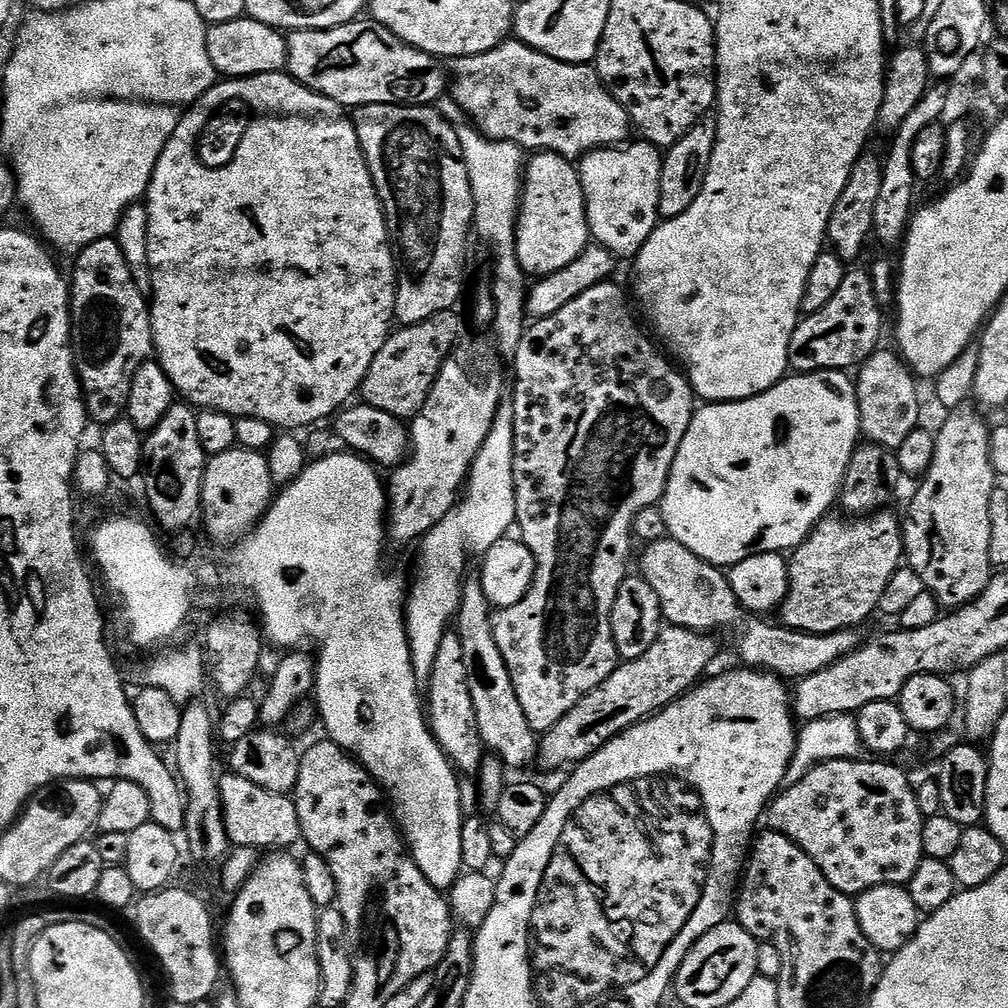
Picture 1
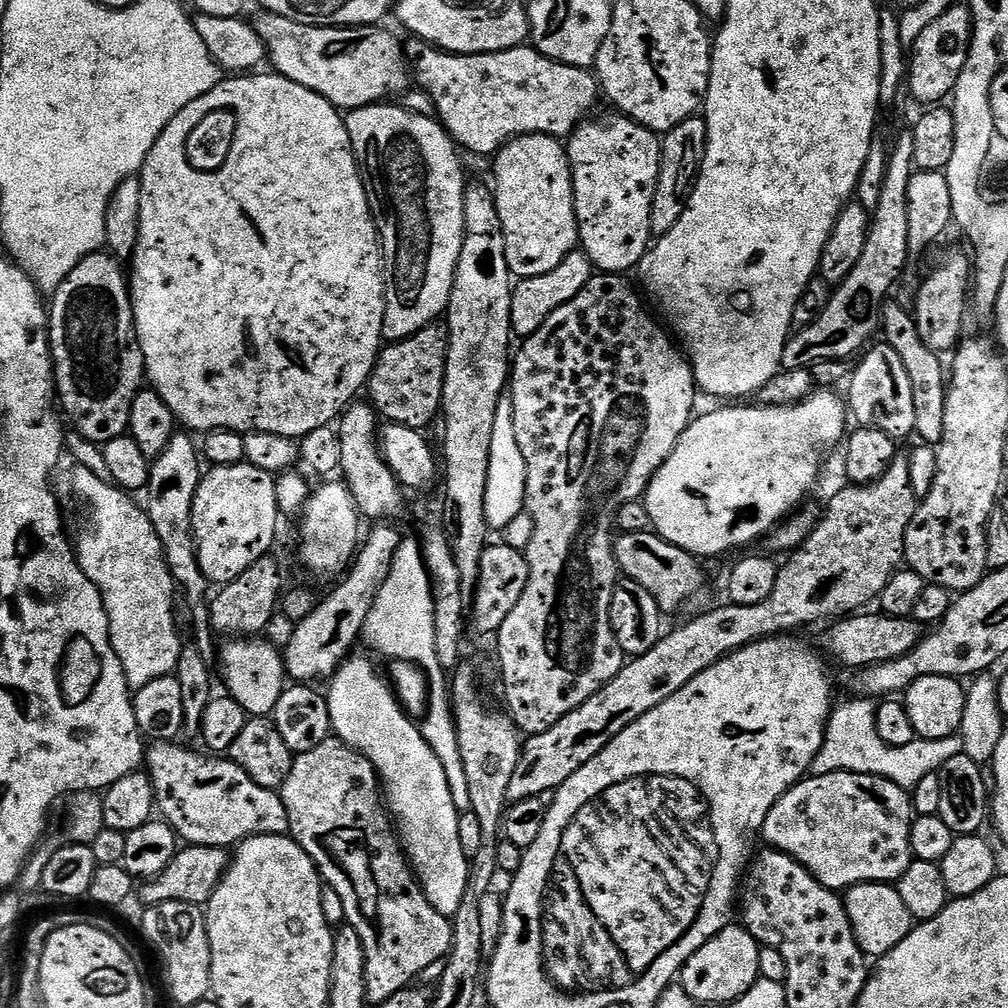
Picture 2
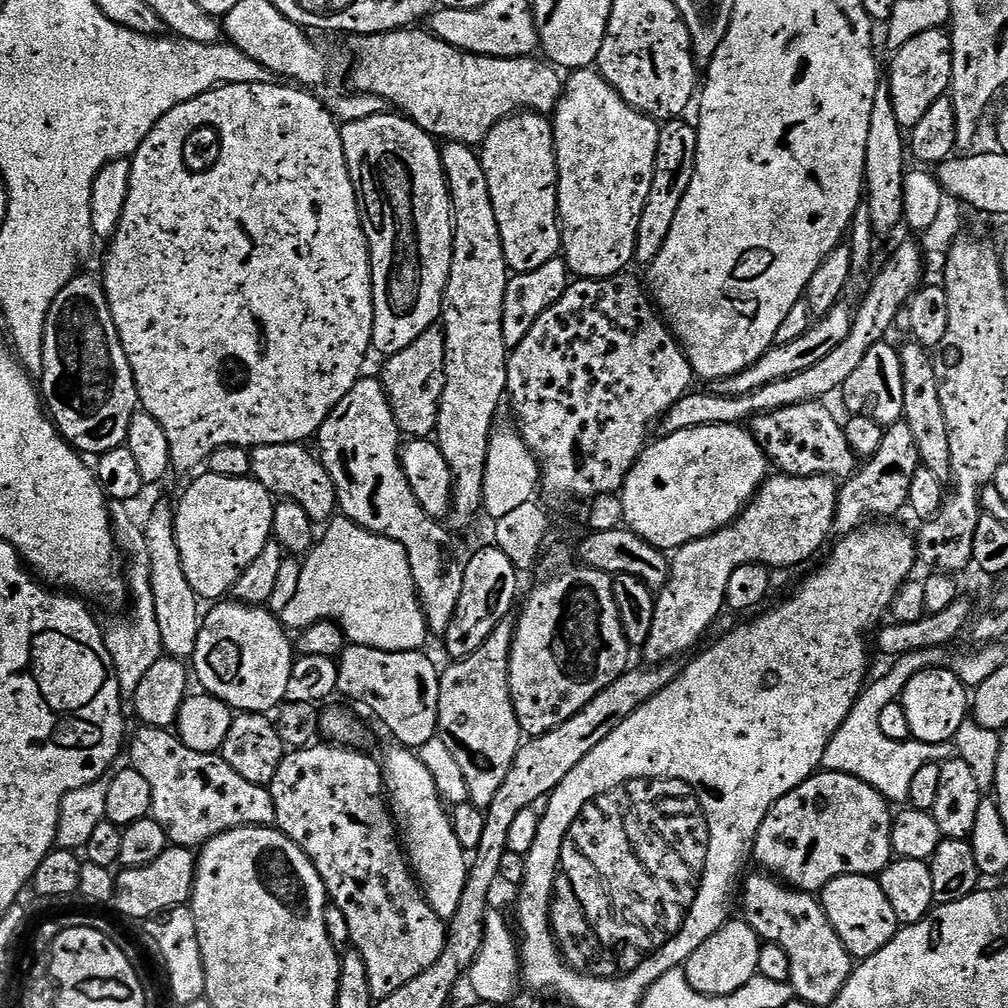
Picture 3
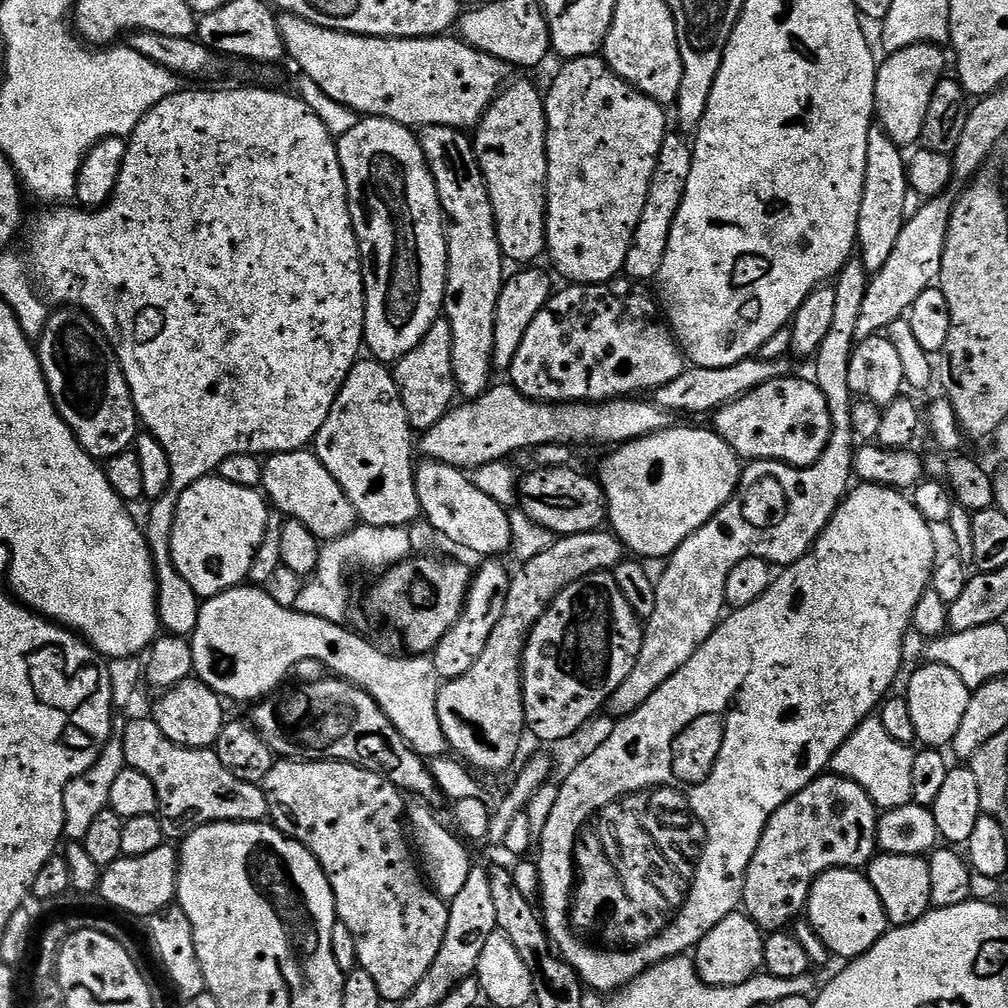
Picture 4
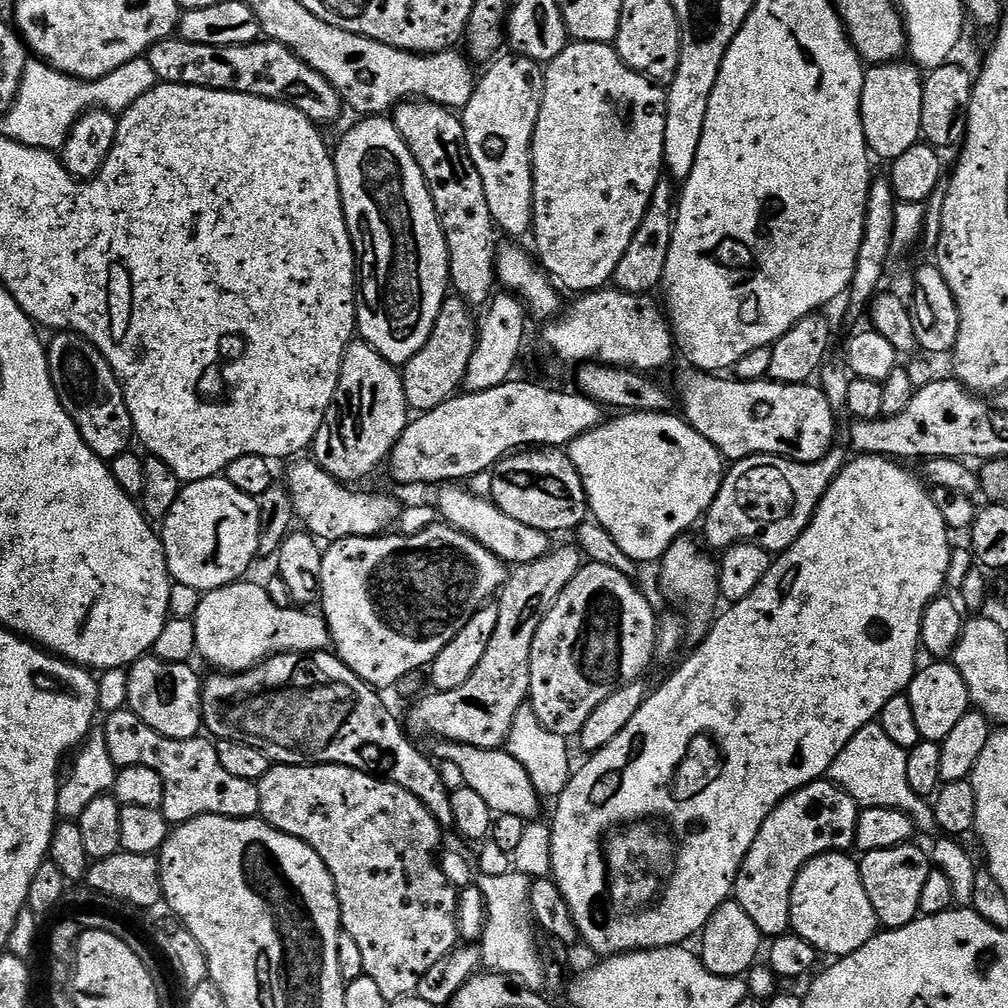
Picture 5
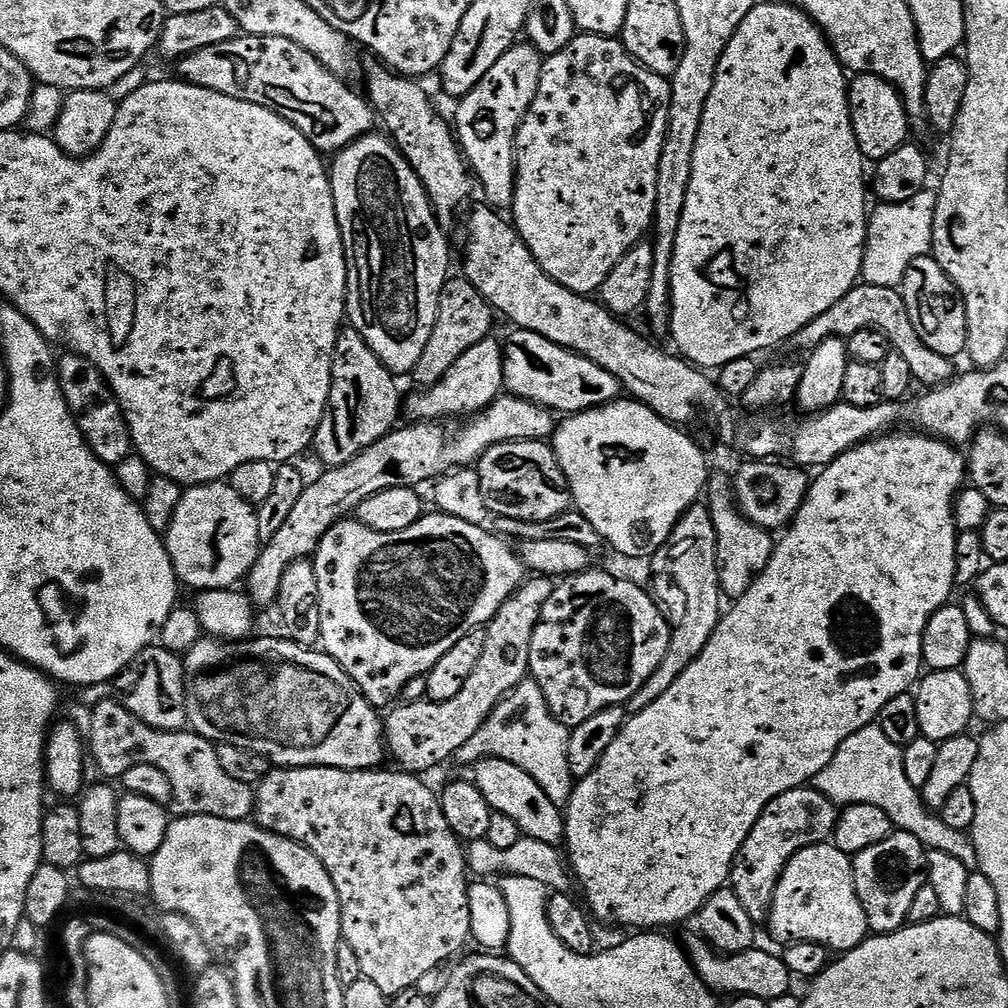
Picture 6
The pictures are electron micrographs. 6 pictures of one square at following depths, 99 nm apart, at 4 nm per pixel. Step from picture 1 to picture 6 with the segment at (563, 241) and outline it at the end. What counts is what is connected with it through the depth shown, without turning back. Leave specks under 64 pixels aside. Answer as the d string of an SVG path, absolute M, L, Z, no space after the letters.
M517 42L494 62L486 78L470 94L459 97L457 103L460 105L456 108L454 131L460 151L478 181L479 191L481 188L488 199L485 201L497 210L512 207L516 189L516 135L534 102L534 94L538 94L544 62L545 57L534 45Z

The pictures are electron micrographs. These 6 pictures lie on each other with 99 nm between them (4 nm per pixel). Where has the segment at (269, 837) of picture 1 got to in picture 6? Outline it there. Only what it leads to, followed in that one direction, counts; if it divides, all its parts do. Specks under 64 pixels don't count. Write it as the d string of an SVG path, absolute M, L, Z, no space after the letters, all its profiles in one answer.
M115 699L99 701L93 707L90 732L86 735L86 748L90 760L100 767L100 772L108 780L121 779L126 770L133 766L158 766L166 778L170 778L173 817L213 816L227 820L248 820L254 812L254 788L243 784L226 774L218 763L216 744L197 732L167 732L146 726L130 710L126 710Z

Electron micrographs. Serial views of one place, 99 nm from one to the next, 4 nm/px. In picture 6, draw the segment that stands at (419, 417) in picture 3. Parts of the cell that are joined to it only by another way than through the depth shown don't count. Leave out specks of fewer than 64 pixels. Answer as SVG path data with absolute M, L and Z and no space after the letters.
M453 275L442 286L440 305L436 315L436 325L430 334L430 342L426 342L426 350L422 350L422 358L412 367L411 379L417 380L417 385L431 386L436 384L470 346L478 346L478 342L489 339L492 332L492 316L494 309L486 302L486 298L463 275Z

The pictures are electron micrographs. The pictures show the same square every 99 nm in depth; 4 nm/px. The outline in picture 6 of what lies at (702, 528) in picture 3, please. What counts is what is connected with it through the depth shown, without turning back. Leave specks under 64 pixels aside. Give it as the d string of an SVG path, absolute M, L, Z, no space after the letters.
M621 398L588 412L565 415L550 437L552 449L568 479L572 503L598 530L601 541L632 560L651 558L664 546L675 524L692 504L705 495L710 475L704 452L683 427L670 424L645 404Z

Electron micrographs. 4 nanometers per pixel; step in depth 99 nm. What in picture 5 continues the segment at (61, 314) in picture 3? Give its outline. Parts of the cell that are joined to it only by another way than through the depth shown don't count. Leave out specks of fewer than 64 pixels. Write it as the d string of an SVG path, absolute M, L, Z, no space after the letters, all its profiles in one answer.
M67 330L57 331L53 336L56 337L49 339L46 347L54 390L70 418L74 418L74 426L78 426L78 434L82 434L86 446L110 462L134 444L132 419L120 380L103 354L86 337Z

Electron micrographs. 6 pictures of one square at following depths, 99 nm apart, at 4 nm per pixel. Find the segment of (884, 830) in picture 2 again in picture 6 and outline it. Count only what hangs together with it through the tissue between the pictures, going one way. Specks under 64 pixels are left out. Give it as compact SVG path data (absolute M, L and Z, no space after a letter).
M815 786L790 790L766 806L758 822L754 822L754 830L750 830L746 842L742 842L742 850L738 850L730 877L732 892L738 894L738 902L742 902L746 914L750 914L757 926L767 921L778 880L782 870L786 870L786 862L790 862L798 850L806 850L806 846L831 841L839 817L838 806Z

